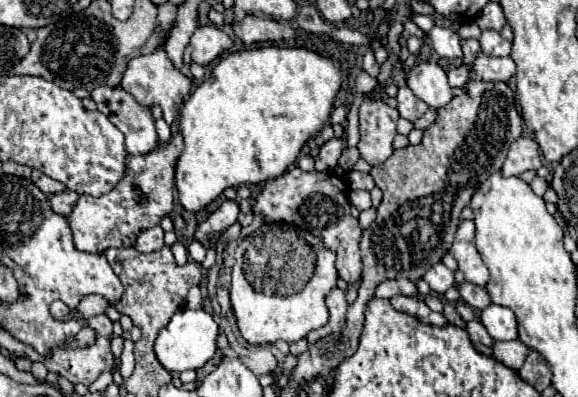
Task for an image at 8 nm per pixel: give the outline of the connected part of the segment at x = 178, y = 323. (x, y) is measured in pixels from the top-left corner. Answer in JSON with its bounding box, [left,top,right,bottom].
[155,309,219,371]

